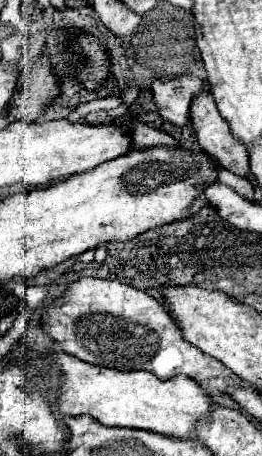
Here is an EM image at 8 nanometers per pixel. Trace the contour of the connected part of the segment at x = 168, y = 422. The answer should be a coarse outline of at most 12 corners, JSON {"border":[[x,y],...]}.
{"border":[[52,355],[60,411],[196,439],[210,395],[184,375]]}

